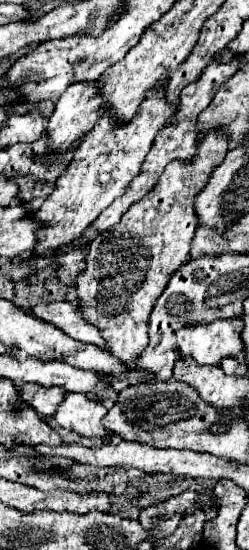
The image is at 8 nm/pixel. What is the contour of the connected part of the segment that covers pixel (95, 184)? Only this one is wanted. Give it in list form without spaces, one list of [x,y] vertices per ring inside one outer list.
[[[156,86],[156,92],[144,100],[136,116],[124,126],[112,126],[108,118],[98,118],[96,126],[74,150],[74,158],[70,166],[60,174],[54,192],[36,212],[36,218],[40,218],[40,222],[44,220],[44,230],[40,232],[40,242],[36,246],[38,254],[56,252],[62,244],[78,238],[82,230],[90,226],[104,208],[108,208],[118,196],[126,192],[130,180],[140,174],[140,166],[152,148],[156,132],[166,126],[166,120],[170,120],[170,116],[172,106],[164,102],[160,86]]]

